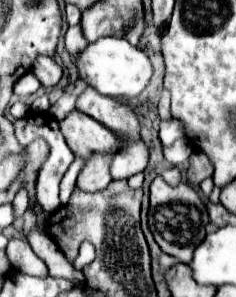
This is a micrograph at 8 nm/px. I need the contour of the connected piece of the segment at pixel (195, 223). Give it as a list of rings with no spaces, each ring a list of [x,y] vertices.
[[[154,178],[150,186],[150,230],[162,252],[190,264],[196,246],[206,238],[208,222],[210,218],[206,212],[206,204],[190,184],[180,182],[178,186],[170,186],[164,182],[164,178]]]

